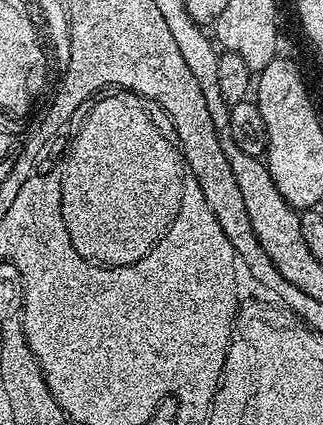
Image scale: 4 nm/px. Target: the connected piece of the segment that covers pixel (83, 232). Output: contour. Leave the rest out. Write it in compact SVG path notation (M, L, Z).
M119 90L112 93L109 96L104 95L100 97L99 99L101 100L88 112L65 156L62 158L60 164L57 165L57 171L59 181L61 182L63 221L65 222L66 230L69 231L73 250L76 250L77 254L85 258L88 263L96 263L100 267L120 268L122 265L131 265L133 262L139 261L168 232L169 226L176 220L177 211L180 209L187 178L185 175L185 164L180 151L159 130L150 114L143 108L145 106L142 99L136 93L126 90Z

